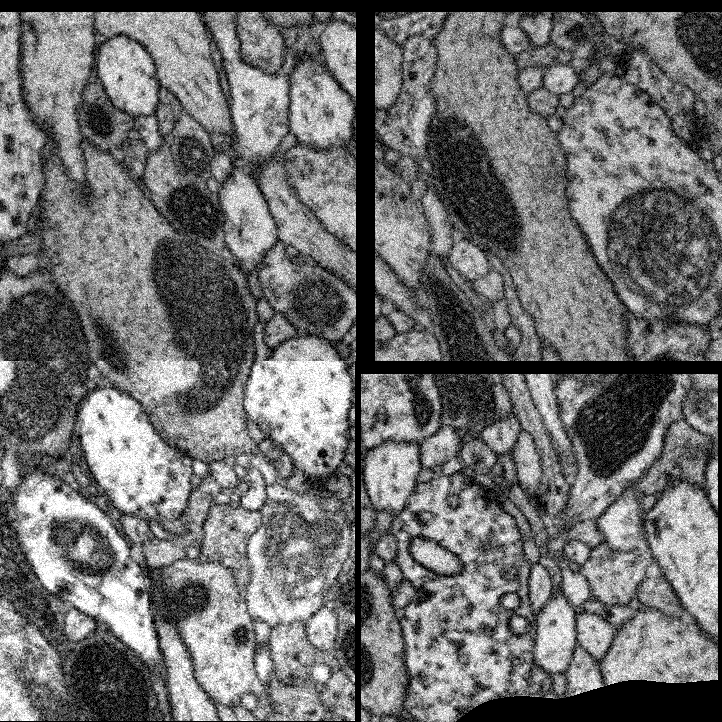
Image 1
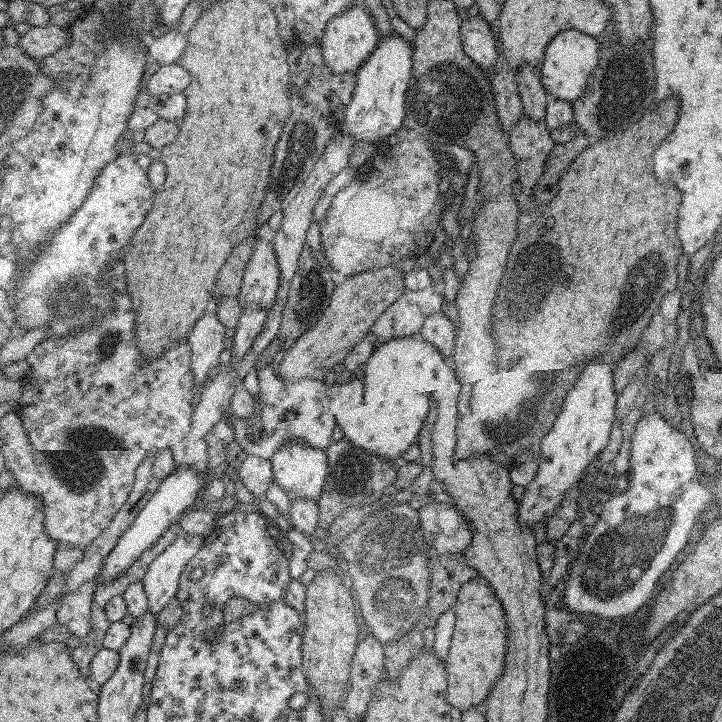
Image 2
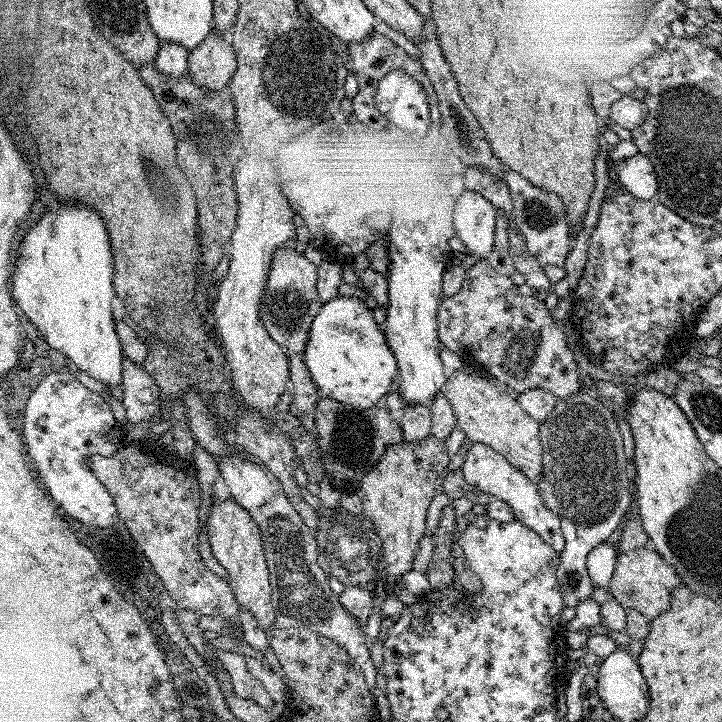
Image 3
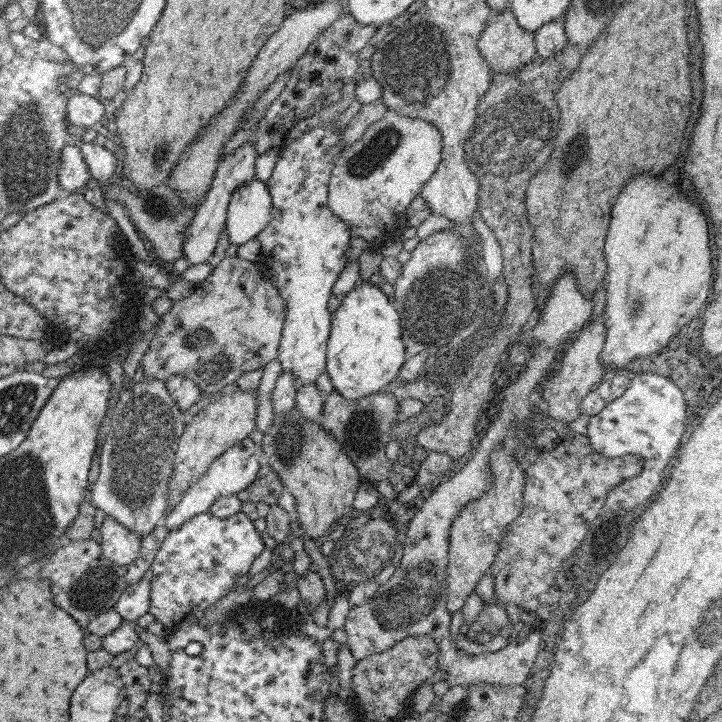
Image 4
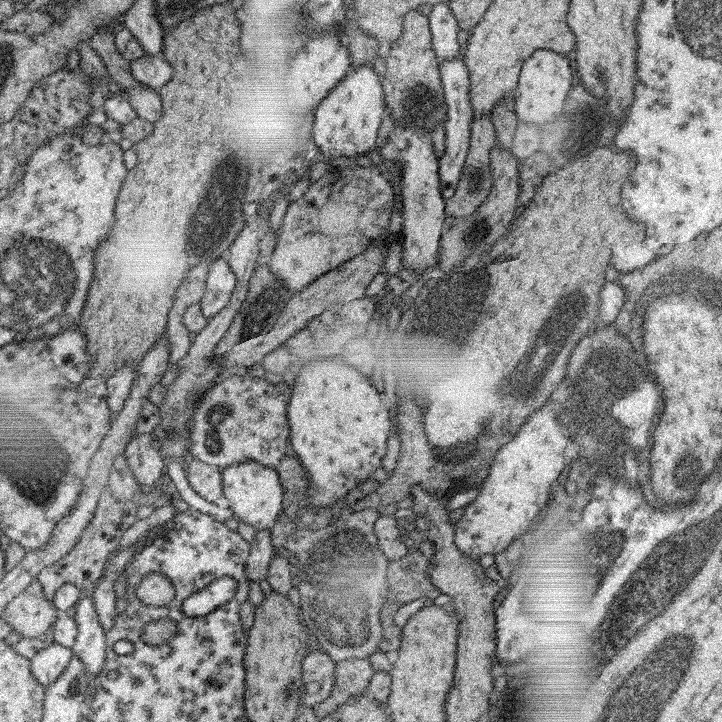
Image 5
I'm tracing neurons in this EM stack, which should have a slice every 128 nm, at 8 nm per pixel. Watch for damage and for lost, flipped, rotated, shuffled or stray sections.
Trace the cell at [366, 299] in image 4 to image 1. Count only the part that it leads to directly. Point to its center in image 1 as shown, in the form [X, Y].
[299, 391]

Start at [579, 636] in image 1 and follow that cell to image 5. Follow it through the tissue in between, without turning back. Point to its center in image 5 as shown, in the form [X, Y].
[47, 664]

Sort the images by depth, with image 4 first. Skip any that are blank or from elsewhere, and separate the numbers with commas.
4, 3, 2, 5, 1

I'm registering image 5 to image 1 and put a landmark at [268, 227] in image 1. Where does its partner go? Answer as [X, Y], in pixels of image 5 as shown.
[398, 256]

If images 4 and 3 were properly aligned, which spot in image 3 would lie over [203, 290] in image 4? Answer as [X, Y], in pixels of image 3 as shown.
[518, 290]

